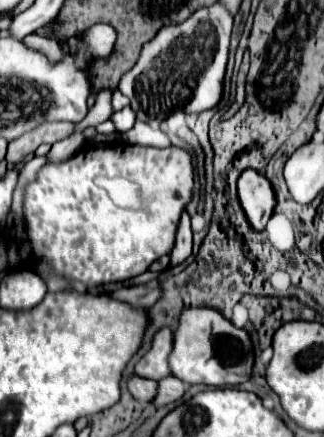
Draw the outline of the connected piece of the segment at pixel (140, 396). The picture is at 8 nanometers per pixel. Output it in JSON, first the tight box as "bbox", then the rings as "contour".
{"bbox":[127,374,157,404],"contour":[[[133,374],[133,376],[127,378],[127,390],[131,392],[131,396],[133,396],[137,402],[147,404],[147,402],[153,398],[155,390],[157,390],[157,382]]]}

